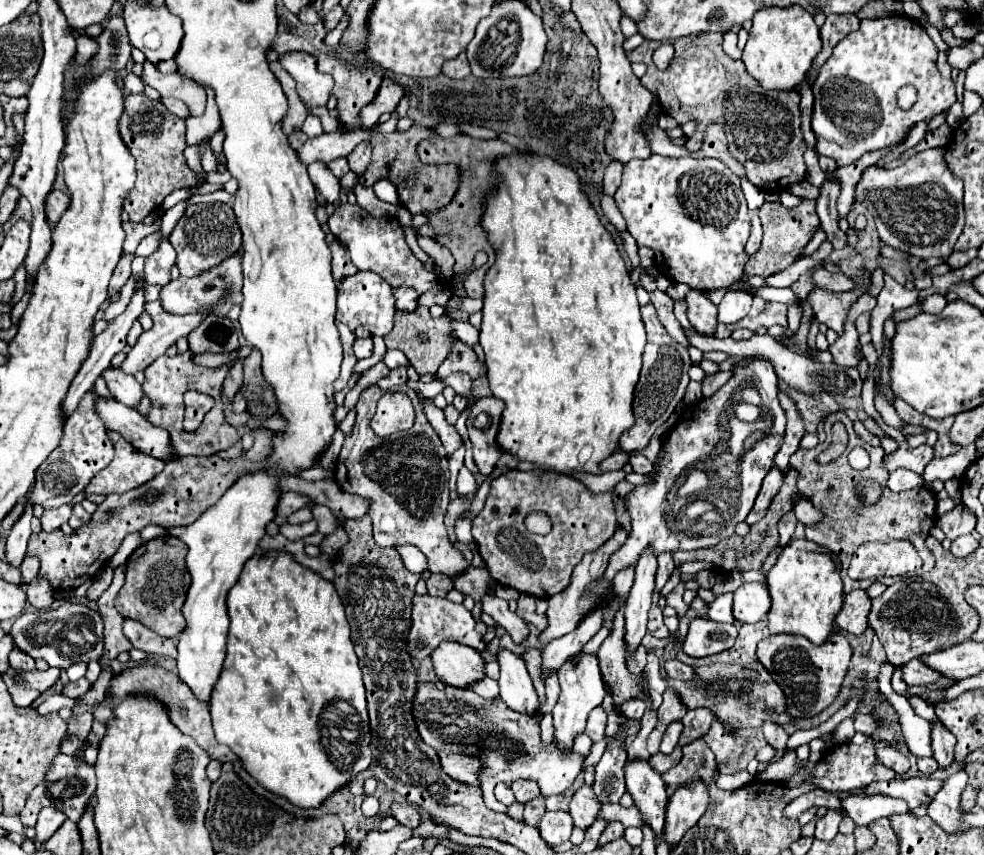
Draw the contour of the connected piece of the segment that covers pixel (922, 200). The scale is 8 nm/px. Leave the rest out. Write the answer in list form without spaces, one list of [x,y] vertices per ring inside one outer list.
[[[927,149],[923,153],[915,153],[911,159],[907,159],[903,165],[895,169],[885,169],[871,165],[863,171],[859,183],[855,185],[855,201],[863,203],[867,211],[875,217],[877,223],[877,233],[881,241],[889,247],[909,251],[911,255],[919,259],[929,259],[937,257],[947,261],[949,255],[953,253],[953,245],[957,237],[963,231],[965,225],[965,211],[963,211],[963,185],[959,177],[953,177],[945,165],[943,149]]]

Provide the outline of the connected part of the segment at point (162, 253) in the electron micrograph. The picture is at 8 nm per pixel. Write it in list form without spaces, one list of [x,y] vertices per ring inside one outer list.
[[[163,239],[161,247],[145,259],[145,281],[167,285],[171,281],[171,267],[175,265],[175,249],[167,239]]]

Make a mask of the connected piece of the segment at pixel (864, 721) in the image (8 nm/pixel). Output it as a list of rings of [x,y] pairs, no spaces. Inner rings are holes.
[[[861,713],[861,715],[855,715],[853,721],[855,721],[855,731],[859,731],[859,733],[867,733],[867,735],[871,735],[873,729],[877,727],[875,719],[869,717],[869,715],[863,715],[863,713]]]

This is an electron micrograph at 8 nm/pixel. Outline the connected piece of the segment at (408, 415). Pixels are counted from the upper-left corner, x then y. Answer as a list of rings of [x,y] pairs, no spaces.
[[[387,391],[377,405],[377,413],[371,419],[371,429],[379,437],[405,431],[413,425],[415,411],[411,399],[401,391]]]

